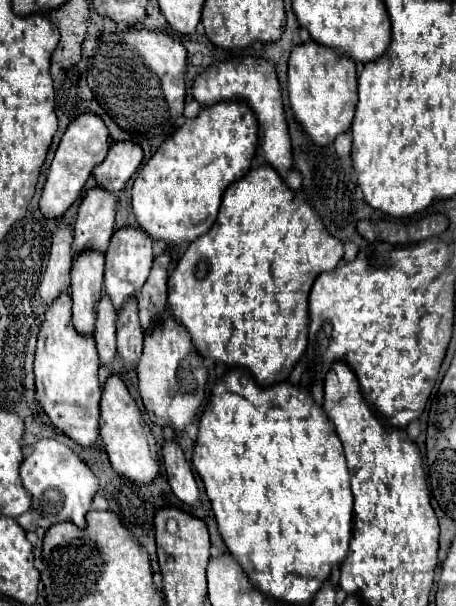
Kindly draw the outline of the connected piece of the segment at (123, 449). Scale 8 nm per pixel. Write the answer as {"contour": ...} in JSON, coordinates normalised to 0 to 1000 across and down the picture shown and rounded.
{"contour":[[[241,620],[228,647],[224,647],[224,663],[219,663],[219,719],[232,739],[232,749],[241,756],[246,772],[254,776],[254,782],[272,785],[276,792],[303,799],[303,802],[320,802],[329,799],[351,776],[351,762],[342,752],[342,729],[338,719],[325,706],[325,700],[316,696],[298,663],[289,660],[281,640],[272,637],[272,630],[259,620]]]}

